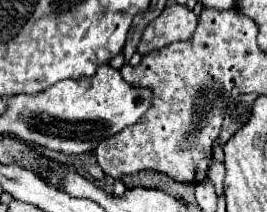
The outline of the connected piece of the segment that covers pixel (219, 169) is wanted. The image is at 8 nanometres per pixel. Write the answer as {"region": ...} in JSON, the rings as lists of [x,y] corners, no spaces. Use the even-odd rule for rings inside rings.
{"region":[[[211,161],[211,165],[209,165],[209,169],[207,169],[207,179],[211,179],[211,183],[215,185],[215,191],[217,191],[217,195],[221,195],[223,193],[223,175],[225,175],[225,169],[223,169],[223,165],[219,163],[219,161]]]}

